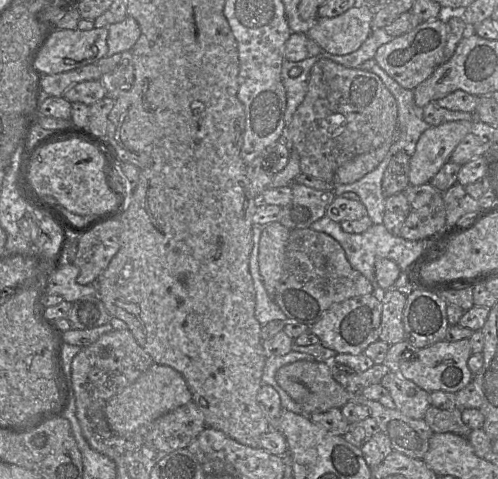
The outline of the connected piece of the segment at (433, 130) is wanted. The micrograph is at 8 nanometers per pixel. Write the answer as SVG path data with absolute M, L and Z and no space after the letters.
M473 121L445 122L431 126L419 137L410 159L409 184L429 183L462 139L473 131Z

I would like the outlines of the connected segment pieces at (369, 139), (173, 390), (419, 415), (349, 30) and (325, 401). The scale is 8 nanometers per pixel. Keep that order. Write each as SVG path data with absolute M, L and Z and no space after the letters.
M319 59L311 69L305 98L287 126L293 146L300 157L301 172L333 183L335 172L340 166L395 136L397 114L394 96L376 74L361 68L347 68L330 59Z
M153 363L134 383L107 402L105 416L114 433L125 435L151 423L163 414L191 402L192 399L189 386L180 372L170 366Z
M395 368L386 374L380 384L389 391L395 408L412 419L423 419L431 406L427 391L421 389L410 380L402 378Z
M358 1L341 15L316 18L306 35L329 54L350 54L370 35L373 17L374 10L370 5Z
M300 360L281 367L276 373L277 383L301 405L304 414L325 412L332 408L342 408L351 397L332 376L331 362Z

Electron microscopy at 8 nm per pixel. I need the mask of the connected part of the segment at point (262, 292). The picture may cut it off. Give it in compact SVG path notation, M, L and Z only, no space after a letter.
M253 224L253 248L249 260L249 272L252 276L256 293L255 317L262 325L273 320L289 320L274 299L269 296L264 287L263 279L260 274L258 255L259 241L263 228L264 227L260 227L260 225Z

